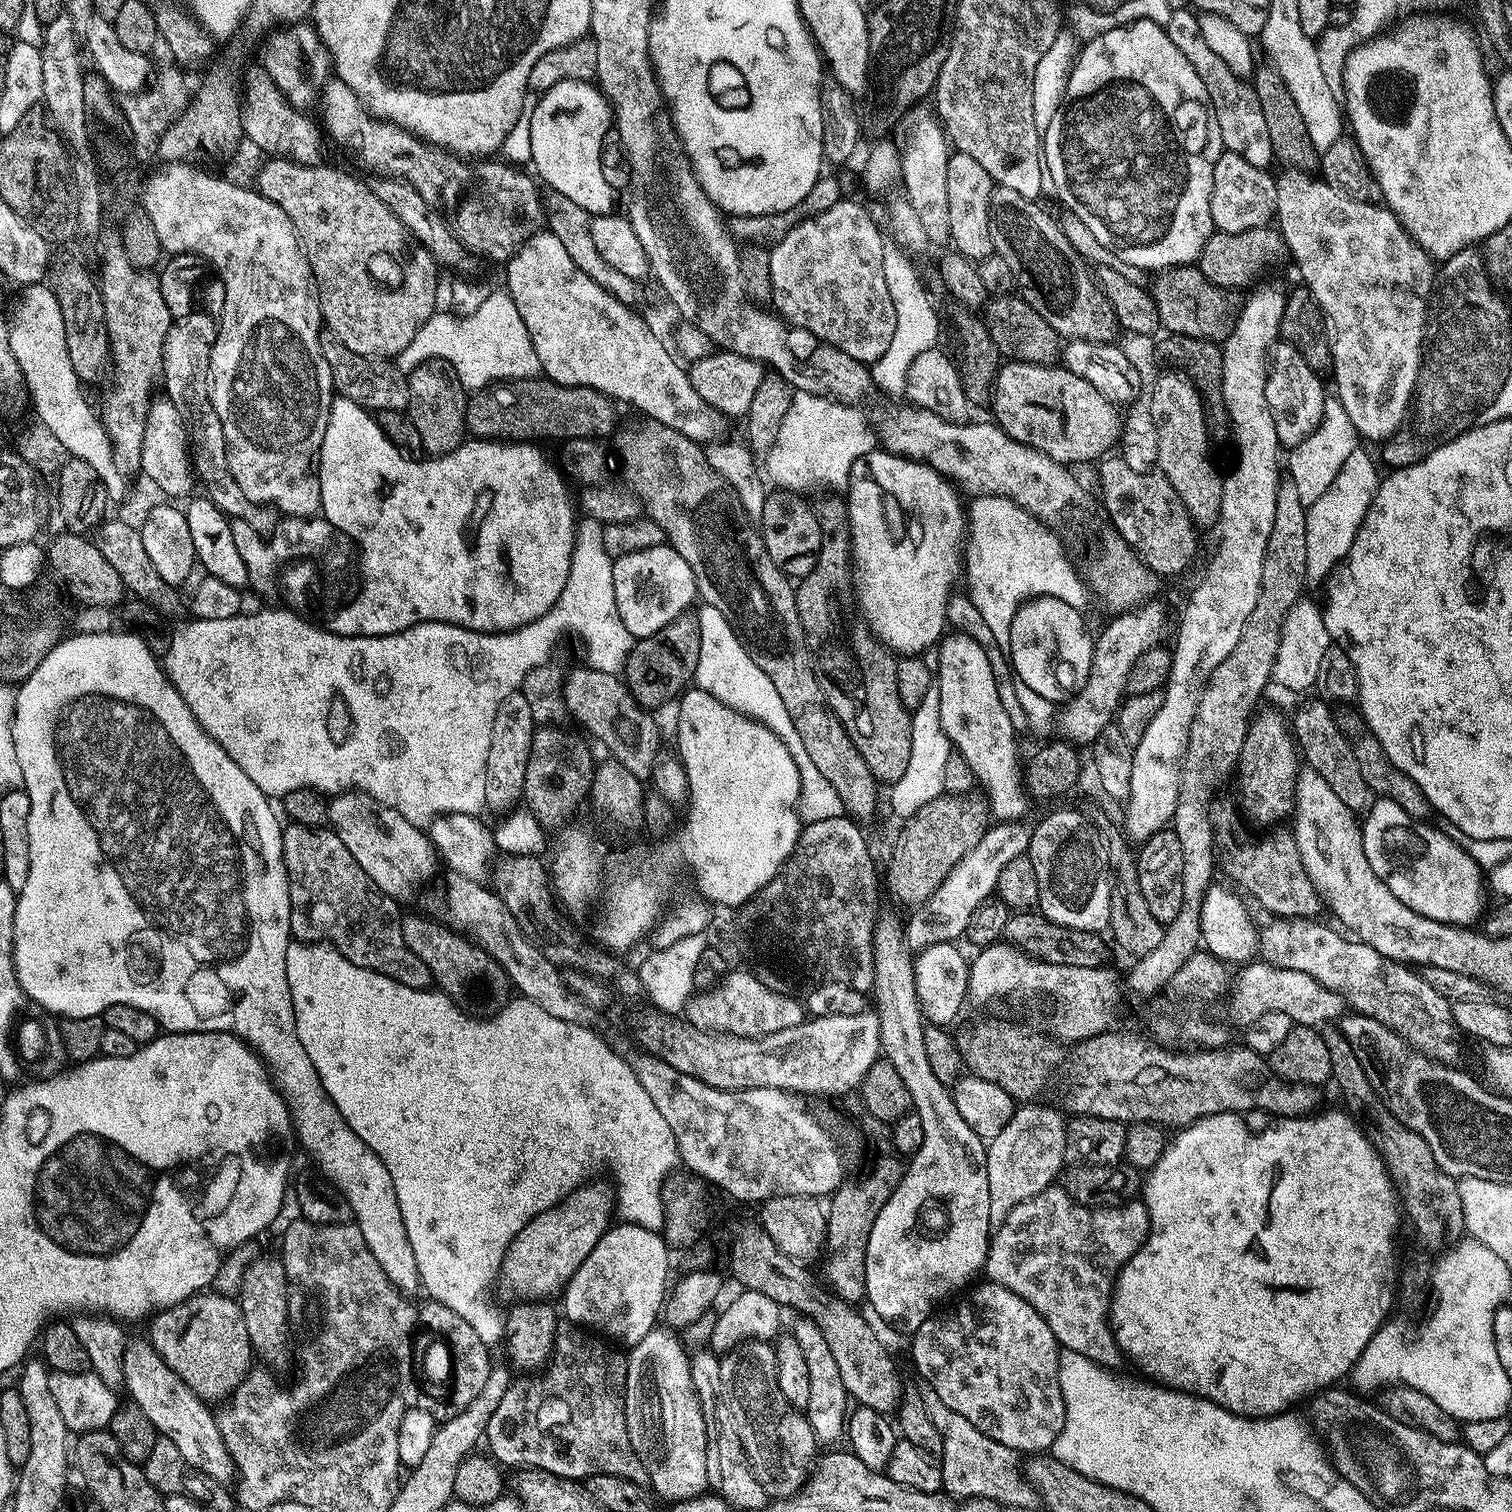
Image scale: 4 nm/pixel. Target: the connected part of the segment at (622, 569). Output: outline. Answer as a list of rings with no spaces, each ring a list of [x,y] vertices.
[[[667,543],[654,546],[650,550],[642,550],[634,554],[617,556],[612,561],[612,573],[614,574],[614,602],[618,606],[618,614],[630,630],[633,638],[649,636],[658,630],[662,630],[670,622],[674,622],[679,616],[685,615],[688,608],[698,596],[696,579],[687,565],[686,559],[681,554],[675,552]]]

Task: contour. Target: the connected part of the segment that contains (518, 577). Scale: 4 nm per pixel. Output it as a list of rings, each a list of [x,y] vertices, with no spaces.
[[[337,395],[330,406],[324,444],[324,494],[320,497],[328,504],[328,512],[336,518],[336,524],[347,526],[348,532],[364,544],[364,568],[368,568],[368,588],[352,608],[348,608],[342,625],[346,636],[385,636],[398,634],[416,624],[442,622],[457,624],[460,628],[469,628],[472,632],[512,632],[523,624],[542,618],[558,602],[562,586],[570,574],[572,552],[576,548],[576,530],[578,512],[574,507],[574,496],[568,493],[564,485],[566,476],[548,461],[548,456],[532,442],[501,442],[498,440],[465,439],[453,452],[439,458],[407,460],[400,451],[382,434],[380,423],[369,409],[350,402],[342,395]]]

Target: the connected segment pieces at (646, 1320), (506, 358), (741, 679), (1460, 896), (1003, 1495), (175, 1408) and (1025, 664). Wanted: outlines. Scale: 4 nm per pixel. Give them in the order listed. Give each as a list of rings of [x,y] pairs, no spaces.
[[[627,1222],[618,1224],[609,1227],[608,1233],[601,1238],[598,1246],[594,1246],[594,1250],[590,1250],[586,1262],[578,1266],[562,1290],[562,1316],[565,1321],[583,1326],[617,1345],[631,1346],[642,1342],[642,1338],[646,1338],[661,1319],[670,1287],[670,1248],[660,1232],[651,1232]]]
[[[506,290],[489,291],[486,302],[469,316],[437,311],[420,327],[418,334],[414,334],[414,342],[395,357],[394,364],[407,374],[428,360],[448,362],[468,390],[484,390],[493,382],[530,380],[541,375],[538,354],[534,354],[526,322],[522,322],[518,306],[514,306],[514,298]]]
[[[704,604],[701,612],[696,616],[696,626],[700,631],[700,649],[698,650],[698,666],[694,677],[695,687],[706,690],[718,698],[726,706],[730,706],[735,712],[749,716],[760,724],[764,724],[776,735],[790,750],[794,762],[798,766],[800,775],[800,819],[804,824],[810,822],[822,822],[822,818],[838,818],[845,815],[842,800],[838,798],[838,792],[826,778],[822,778],[822,770],[814,766],[810,754],[806,754],[806,746],[802,746],[802,738],[798,738],[798,730],[794,730],[794,722],[782,703],[778,690],[774,690],[774,682],[758,670],[758,662],[750,658],[740,641],[732,624],[714,606]]]
[[[1373,799],[1364,818],[1364,853],[1370,862],[1370,870],[1374,870],[1374,874],[1378,874],[1378,878],[1382,878],[1386,886],[1390,886],[1390,894],[1394,894],[1398,902],[1406,902],[1410,910],[1443,924],[1472,926],[1475,925],[1475,920],[1477,923],[1481,919],[1479,878],[1482,869],[1472,861],[1468,852],[1456,845],[1451,835],[1447,836],[1444,832],[1430,828],[1429,823],[1412,820],[1398,803],[1390,799]]]
[[[930,1390],[925,1391],[923,1397],[930,1422],[934,1422],[941,1435],[938,1463],[942,1474],[942,1488],[949,1497],[992,1500],[996,1504],[1011,1506],[1037,1502],[1036,1488],[1026,1479],[1025,1469],[1024,1472],[1020,1469],[1021,1453],[989,1439],[970,1422],[966,1422],[966,1418],[951,1412]]]
[[[141,1338],[141,1340],[132,1340],[129,1339],[127,1343],[124,1345],[124,1379],[123,1379],[123,1387],[126,1389],[128,1387],[128,1392],[130,1395],[131,1403],[137,1404],[138,1406],[142,1406],[142,1411],[146,1414],[146,1418],[150,1418],[150,1422],[154,1422],[154,1426],[157,1430],[157,1433],[161,1436],[167,1437],[174,1446],[178,1447],[178,1454],[182,1455],[182,1458],[186,1459],[188,1465],[191,1468],[198,1469],[204,1472],[208,1476],[213,1476],[215,1480],[224,1482],[227,1481],[227,1476],[230,1477],[233,1475],[234,1472],[234,1465],[232,1463],[231,1458],[229,1458],[228,1451],[226,1450],[224,1443],[221,1440],[221,1434],[216,1426],[216,1416],[214,1412],[211,1412],[209,1405],[205,1403],[205,1401],[201,1400],[200,1397],[196,1396],[193,1392],[188,1389],[186,1386],[186,1382],[182,1382],[182,1378],[178,1378],[178,1374],[174,1374],[174,1370],[170,1370],[170,1366],[166,1366],[166,1362],[160,1357],[157,1352],[154,1350],[154,1346],[149,1342],[147,1339]]]
[[[1037,596],[1035,600],[1025,602],[1025,604],[1016,611],[1010,624],[1010,650],[1006,653],[1012,665],[1015,679],[1026,683],[1035,693],[1053,702],[1060,702],[1060,700],[1061,702],[1067,702],[1071,700],[1072,697],[1078,695],[1082,690],[1082,686],[1086,686],[1086,678],[1090,678],[1090,670],[1092,669],[1092,645],[1094,643],[1093,633],[1088,633],[1088,628],[1084,625],[1084,615],[1085,613],[1081,611],[1081,609],[1070,606],[1066,602],[1062,602],[1053,596]]]

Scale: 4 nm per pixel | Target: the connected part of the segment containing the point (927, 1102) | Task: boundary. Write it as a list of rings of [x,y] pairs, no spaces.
[[[877,919],[876,922],[876,933],[874,934],[874,982],[872,983],[871,990],[871,995],[873,997],[876,996],[874,1010],[878,1014],[878,1026],[880,1027],[880,1050],[883,1059],[890,1061],[894,1066],[894,1070],[898,1070],[898,1075],[901,1076],[906,1090],[910,1090],[910,1098],[912,1099],[911,1111],[916,1112],[918,1118],[922,1118],[922,1146],[907,1161],[904,1177],[901,1178],[896,1189],[890,1194],[886,1206],[882,1206],[882,1210],[878,1210],[878,1218],[874,1218],[874,1230],[870,1230],[870,1238],[866,1246],[866,1286],[864,1287],[864,1295],[866,1297],[866,1304],[869,1304],[882,1319],[896,1320],[897,1326],[905,1334],[911,1334],[915,1332],[918,1326],[922,1326],[922,1322],[926,1322],[926,1318],[933,1311],[934,1306],[936,1306],[932,1304],[946,1299],[951,1292],[957,1291],[956,1293],[959,1293],[961,1290],[967,1289],[977,1279],[975,1276],[977,1275],[979,1277],[981,1275],[984,1259],[988,1257],[988,1246],[990,1243],[990,1233],[994,1228],[994,1217],[990,1214],[990,1182],[986,1178],[986,1166],[984,1165],[986,1155],[985,1141],[981,1140],[978,1134],[974,1134],[974,1130],[970,1130],[970,1126],[966,1126],[966,1122],[962,1122],[962,1118],[952,1101],[949,1085],[938,1082],[938,1077],[934,1075],[934,1070],[930,1070],[930,1061],[926,1058],[926,1046],[922,1039],[926,1021],[923,1012],[920,1011],[918,994],[914,986],[913,961],[910,959],[910,956],[908,960],[910,949],[904,943],[904,933],[901,925],[899,923],[896,925],[892,920],[884,919]]]

